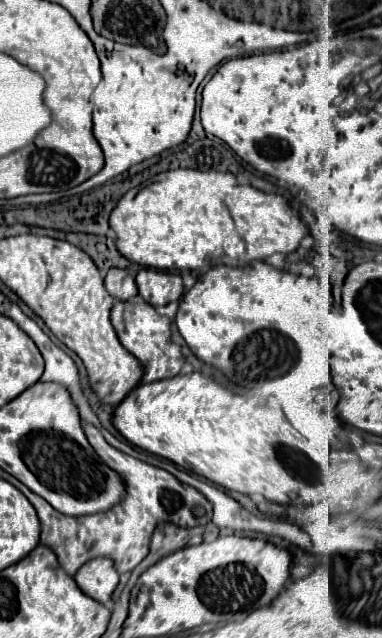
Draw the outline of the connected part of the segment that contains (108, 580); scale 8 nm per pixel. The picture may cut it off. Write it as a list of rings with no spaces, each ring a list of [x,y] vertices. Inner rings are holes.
[[[90,559],[74,575],[74,581],[88,597],[106,605],[118,585],[118,573],[112,567],[112,559]]]

